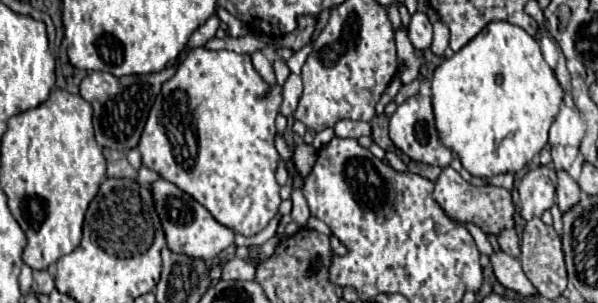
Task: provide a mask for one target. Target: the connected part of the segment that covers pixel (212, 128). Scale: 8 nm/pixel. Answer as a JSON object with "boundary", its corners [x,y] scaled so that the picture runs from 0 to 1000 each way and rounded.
{"boundary":[[[341,152],[321,158],[294,244],[274,271],[271,304],[261,317],[231,475],[237,541],[331,660],[368,739],[388,752],[395,772],[425,779],[448,746],[472,667],[462,601],[465,502],[458,482],[458,389],[468,370],[468,337],[472,290],[452,290],[441,271],[425,231],[418,178],[385,165],[358,172]]]}

